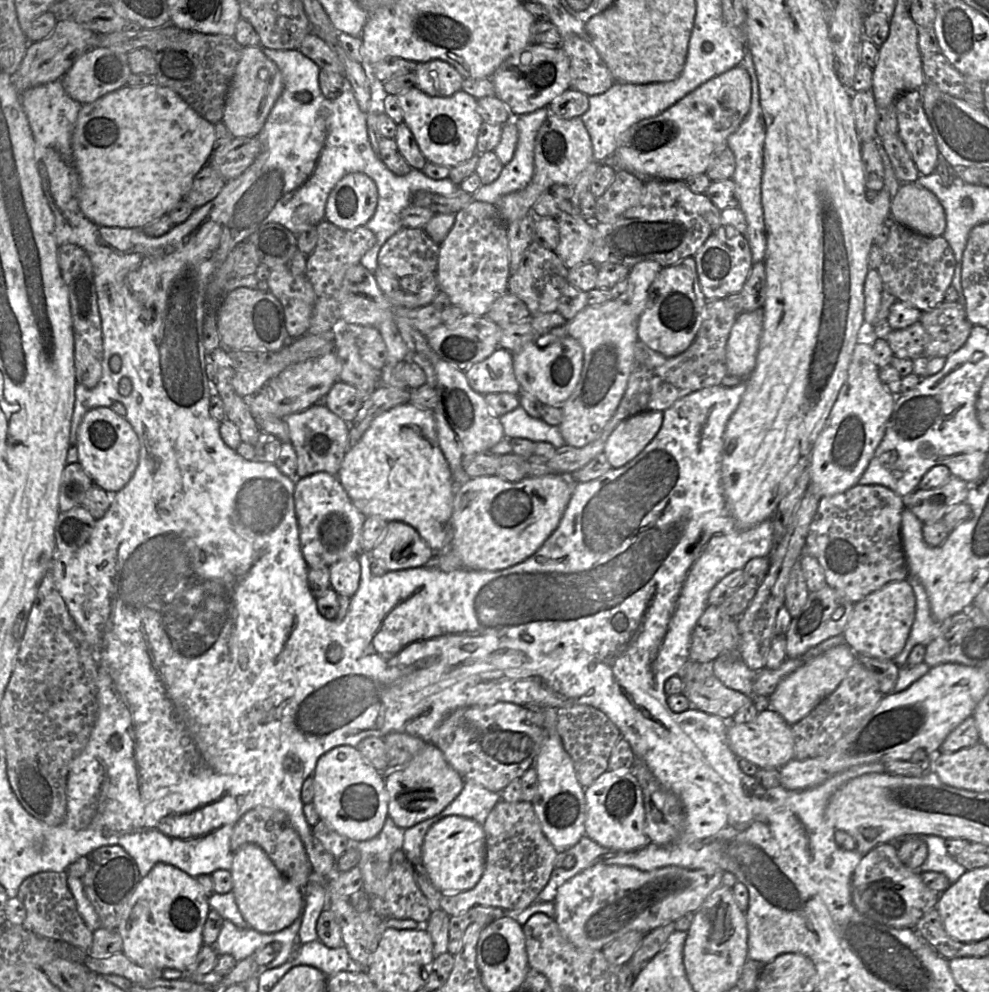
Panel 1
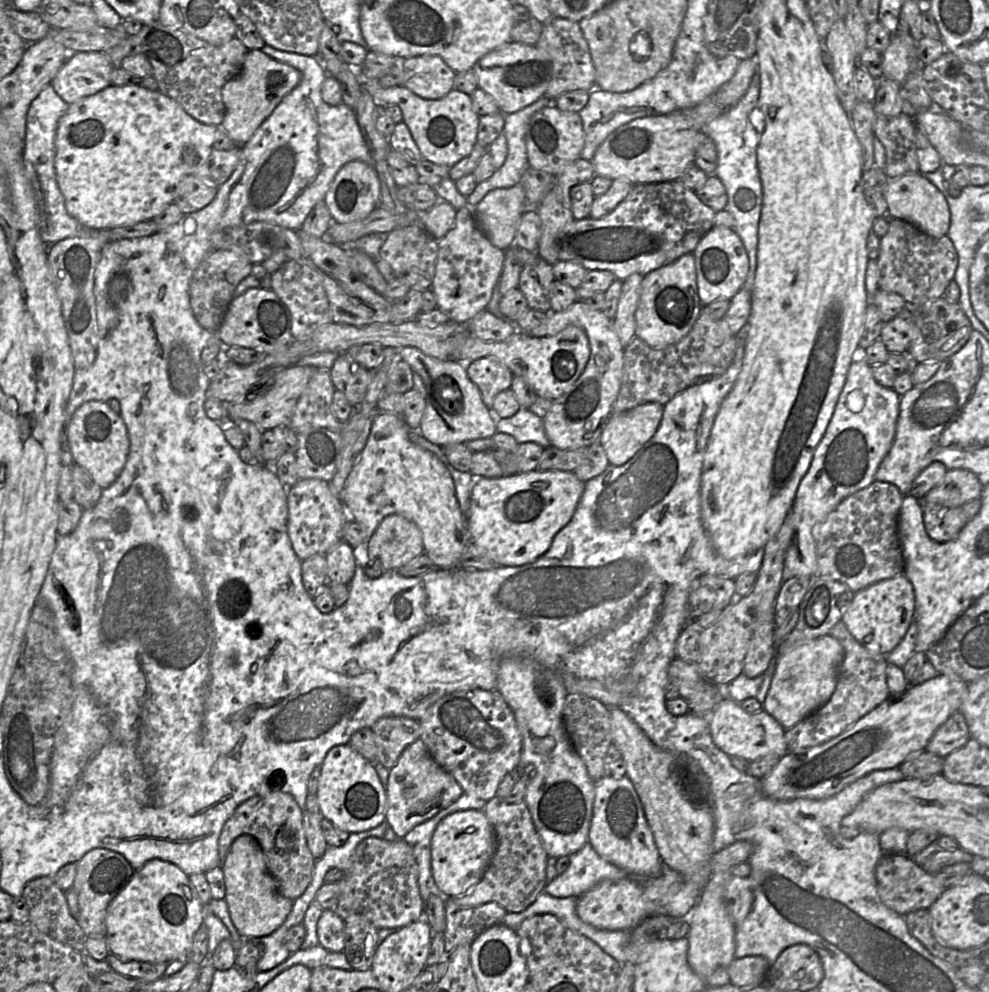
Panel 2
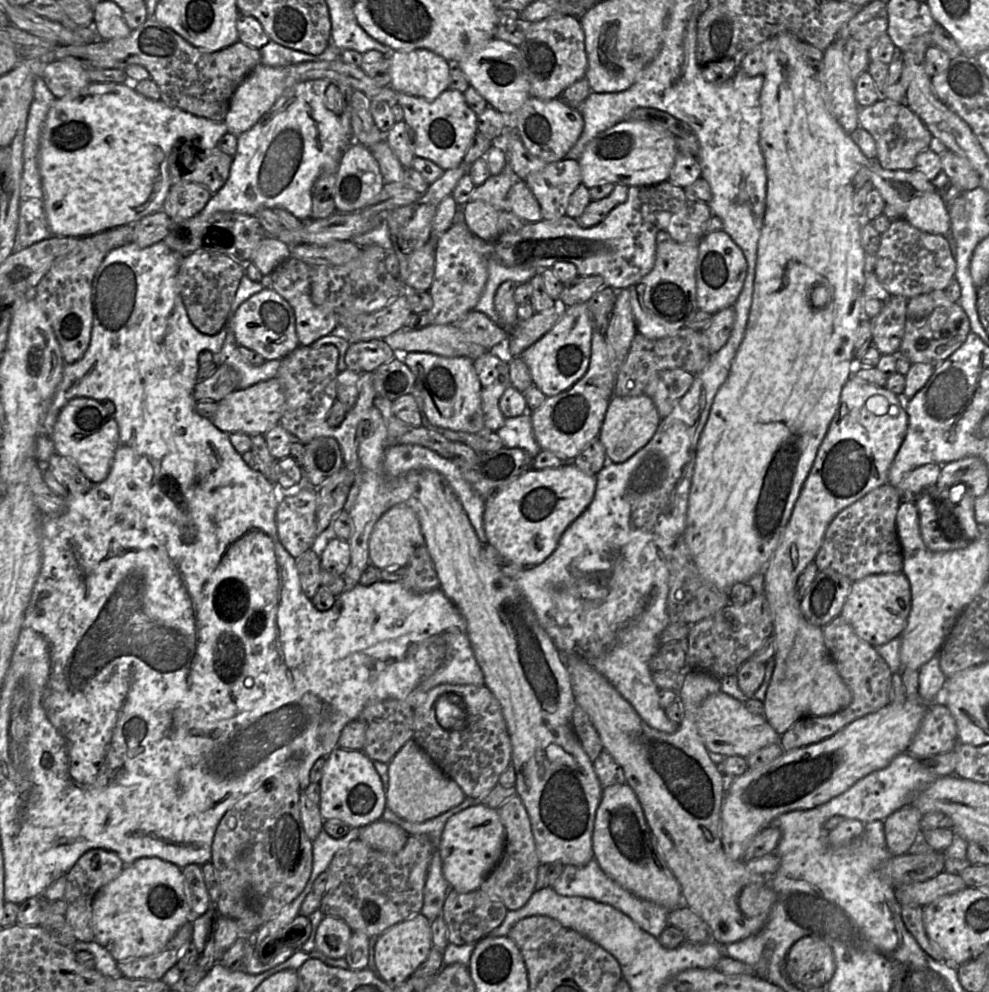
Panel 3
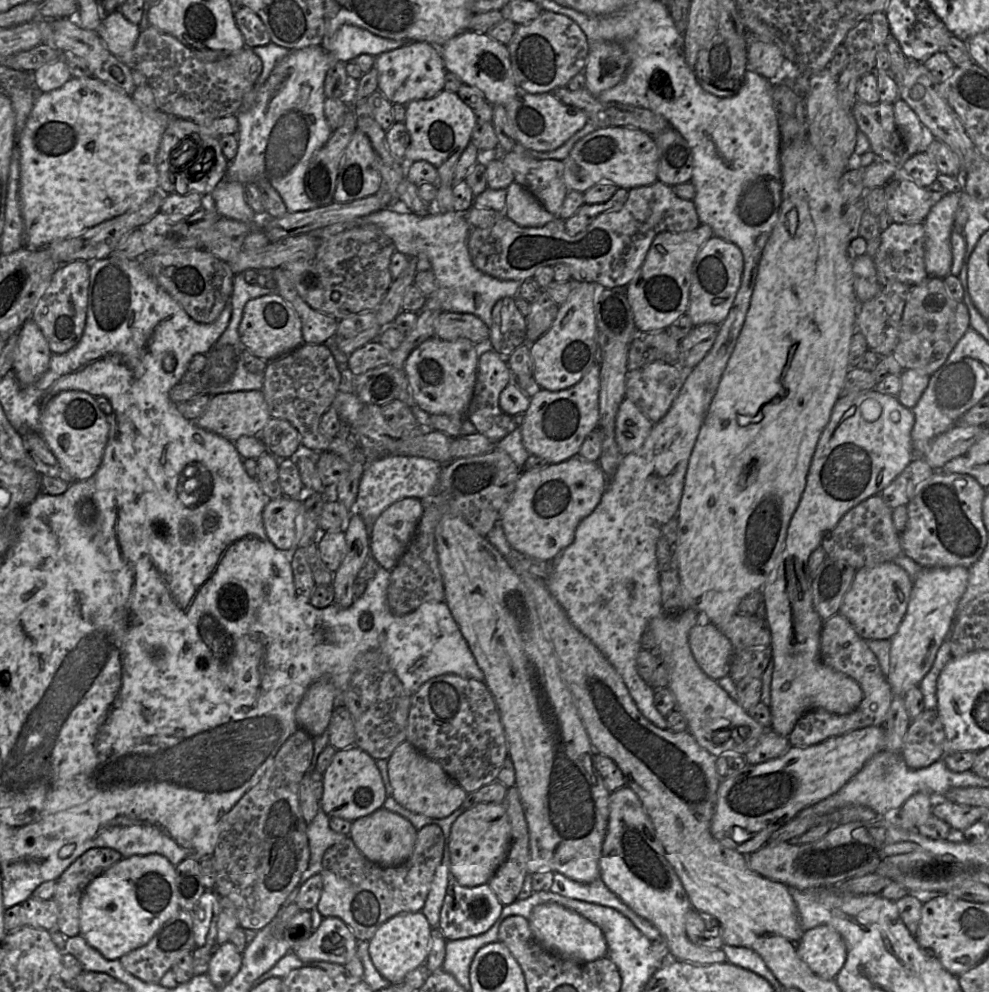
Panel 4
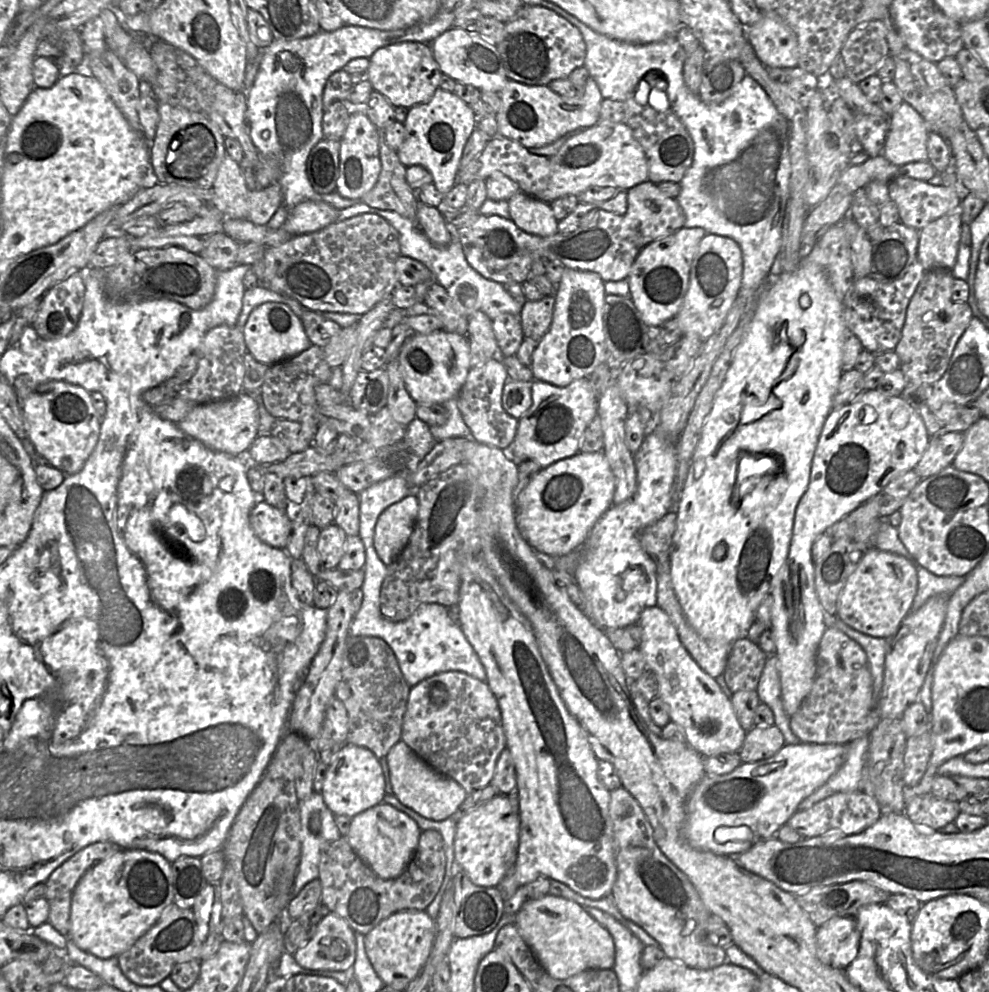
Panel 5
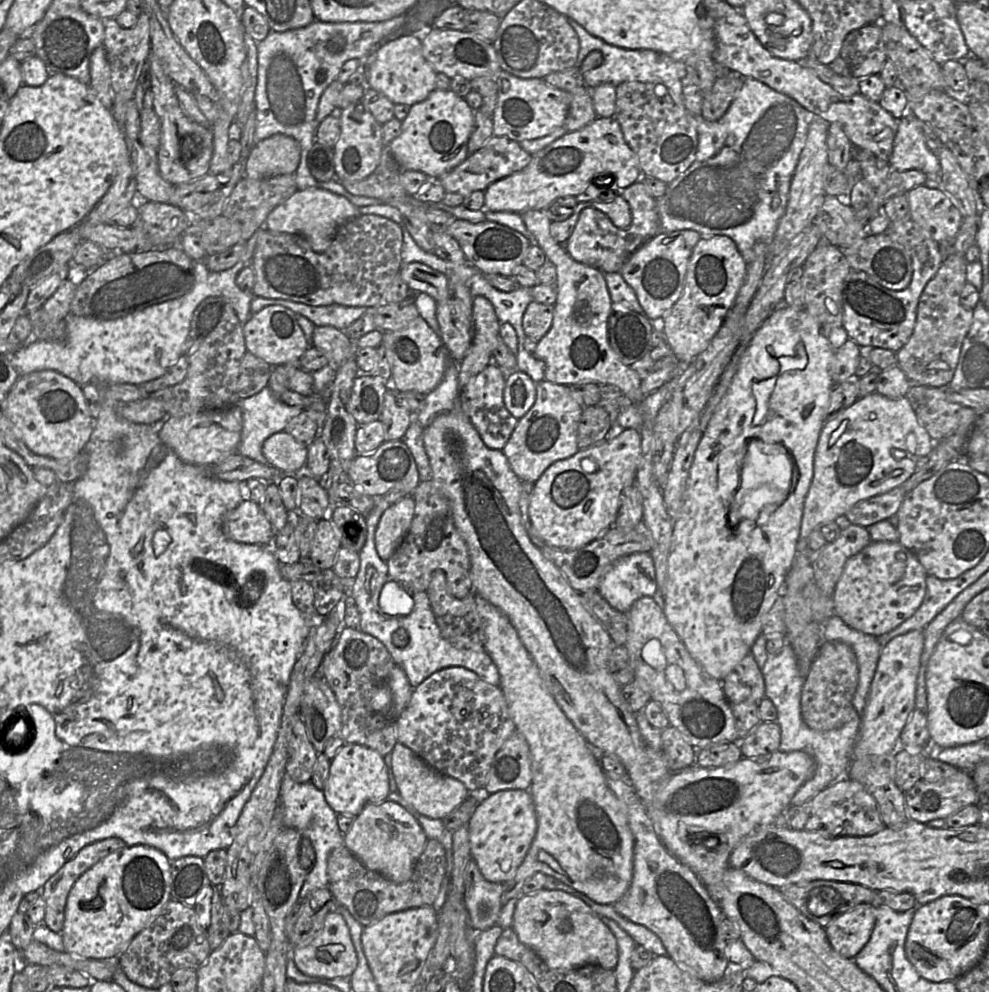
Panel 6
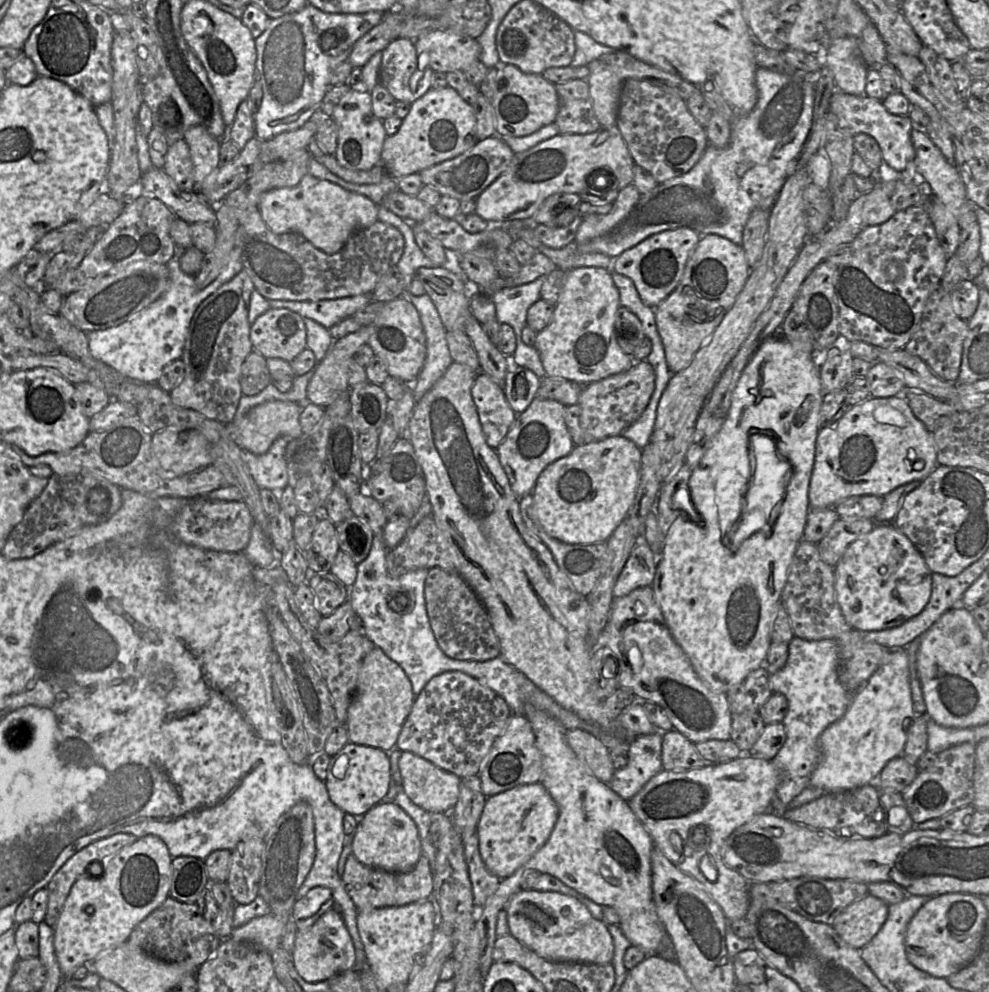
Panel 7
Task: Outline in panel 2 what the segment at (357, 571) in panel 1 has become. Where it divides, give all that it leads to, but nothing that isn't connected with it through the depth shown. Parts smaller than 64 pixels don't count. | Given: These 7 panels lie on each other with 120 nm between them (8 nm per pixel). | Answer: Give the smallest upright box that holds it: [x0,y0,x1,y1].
[326,541,357,585]

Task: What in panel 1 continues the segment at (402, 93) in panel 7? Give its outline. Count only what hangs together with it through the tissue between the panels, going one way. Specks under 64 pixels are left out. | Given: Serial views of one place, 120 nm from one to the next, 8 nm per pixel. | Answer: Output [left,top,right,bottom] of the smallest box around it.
[414,59,464,96]

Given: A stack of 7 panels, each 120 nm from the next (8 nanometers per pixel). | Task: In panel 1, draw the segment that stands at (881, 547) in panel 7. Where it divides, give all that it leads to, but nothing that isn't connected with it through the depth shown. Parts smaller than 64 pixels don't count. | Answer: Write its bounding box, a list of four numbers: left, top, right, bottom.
[842,580,916,660]

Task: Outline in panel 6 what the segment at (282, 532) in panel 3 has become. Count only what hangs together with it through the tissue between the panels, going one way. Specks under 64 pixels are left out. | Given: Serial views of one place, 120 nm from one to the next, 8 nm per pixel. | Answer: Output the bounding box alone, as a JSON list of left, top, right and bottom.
[222,499,276,545]

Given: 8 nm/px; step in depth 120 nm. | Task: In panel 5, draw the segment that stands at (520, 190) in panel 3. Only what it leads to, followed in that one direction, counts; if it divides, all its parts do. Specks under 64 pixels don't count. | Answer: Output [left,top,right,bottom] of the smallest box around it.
[508,191,558,237]

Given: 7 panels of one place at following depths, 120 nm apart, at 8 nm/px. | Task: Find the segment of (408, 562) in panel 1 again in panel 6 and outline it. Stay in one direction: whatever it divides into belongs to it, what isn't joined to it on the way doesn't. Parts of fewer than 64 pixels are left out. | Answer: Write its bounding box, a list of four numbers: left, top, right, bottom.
[375,495,414,561]

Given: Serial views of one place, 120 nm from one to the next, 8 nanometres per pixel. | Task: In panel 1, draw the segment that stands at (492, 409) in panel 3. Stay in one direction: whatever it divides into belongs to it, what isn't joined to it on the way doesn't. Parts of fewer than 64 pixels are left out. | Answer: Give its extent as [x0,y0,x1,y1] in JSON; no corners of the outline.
[465,347,520,395]

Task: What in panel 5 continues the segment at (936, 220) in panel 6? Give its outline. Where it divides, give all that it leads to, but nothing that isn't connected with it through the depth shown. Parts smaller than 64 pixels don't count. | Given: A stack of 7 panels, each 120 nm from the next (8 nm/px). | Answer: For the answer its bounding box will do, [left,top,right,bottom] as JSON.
[888,176,962,230]

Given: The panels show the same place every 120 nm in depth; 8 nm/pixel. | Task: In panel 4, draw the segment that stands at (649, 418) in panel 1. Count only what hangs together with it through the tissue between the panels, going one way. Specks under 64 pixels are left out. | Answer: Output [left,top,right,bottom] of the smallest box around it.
[615,399,653,456]

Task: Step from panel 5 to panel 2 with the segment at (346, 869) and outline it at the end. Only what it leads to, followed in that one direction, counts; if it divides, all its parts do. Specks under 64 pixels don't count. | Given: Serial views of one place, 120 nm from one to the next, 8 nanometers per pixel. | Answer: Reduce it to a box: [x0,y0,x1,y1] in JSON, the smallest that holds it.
[331,837,424,928]

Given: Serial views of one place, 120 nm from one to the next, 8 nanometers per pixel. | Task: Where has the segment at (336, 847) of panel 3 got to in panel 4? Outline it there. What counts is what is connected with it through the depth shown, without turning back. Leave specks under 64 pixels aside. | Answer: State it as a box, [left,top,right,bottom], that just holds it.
[282,809,349,908]

